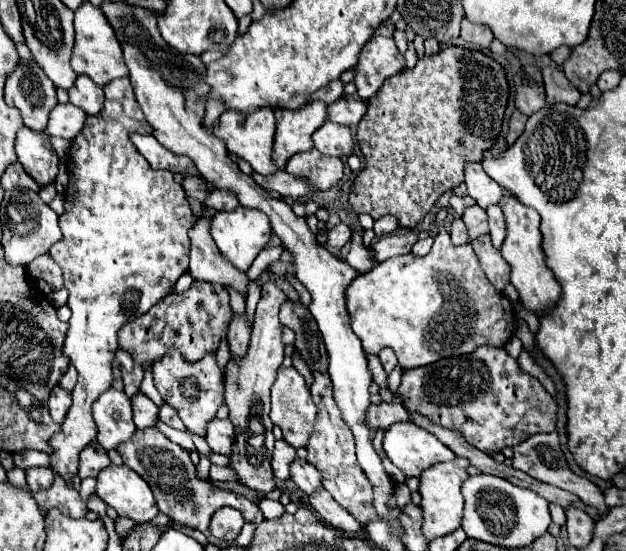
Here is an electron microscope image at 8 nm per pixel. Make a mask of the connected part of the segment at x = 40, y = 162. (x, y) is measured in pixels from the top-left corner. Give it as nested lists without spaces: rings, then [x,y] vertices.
[[[26,126],[16,136],[16,154],[24,172],[40,186],[54,182],[58,174],[58,156],[46,132],[34,132]]]

